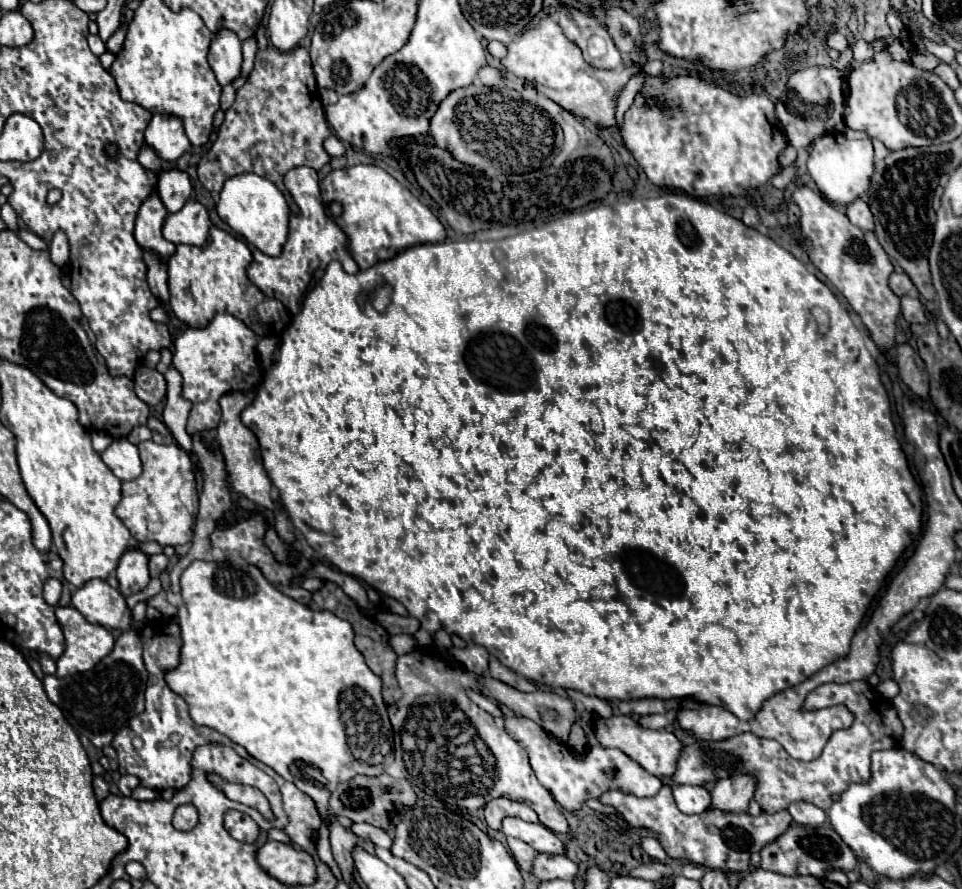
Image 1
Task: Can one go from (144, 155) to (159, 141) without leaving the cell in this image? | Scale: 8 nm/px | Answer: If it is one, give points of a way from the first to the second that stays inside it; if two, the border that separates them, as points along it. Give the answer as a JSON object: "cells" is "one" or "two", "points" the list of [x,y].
{"cells":"two","points":[[146,145],[153,148],[161,160],[174,165]]}

